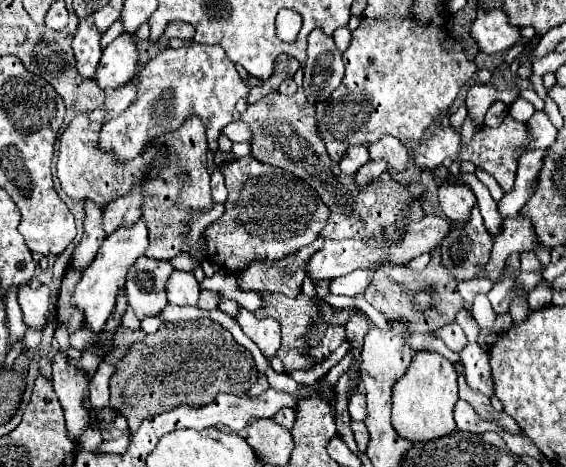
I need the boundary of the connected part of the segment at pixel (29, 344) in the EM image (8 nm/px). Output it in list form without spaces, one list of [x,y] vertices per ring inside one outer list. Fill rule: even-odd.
[[[32,327],[26,331],[24,335],[24,347],[26,349],[36,349],[40,345],[40,339],[42,339],[42,331],[44,327],[40,327],[40,331],[32,331]]]

